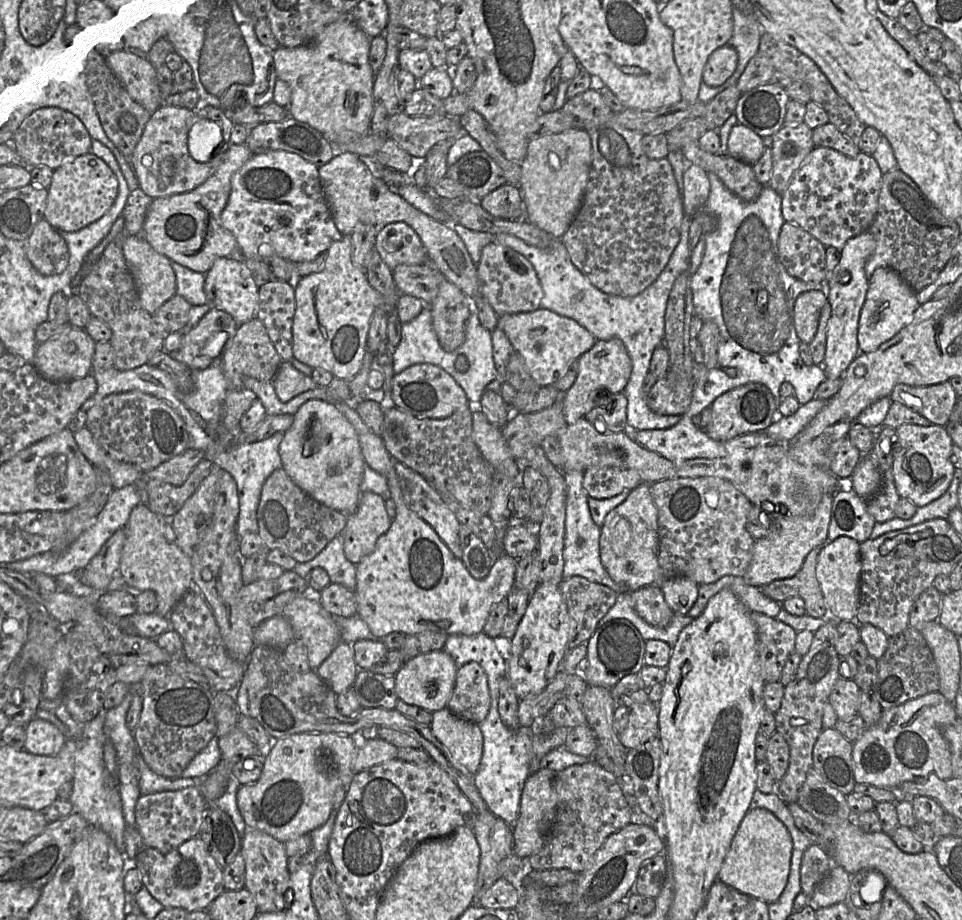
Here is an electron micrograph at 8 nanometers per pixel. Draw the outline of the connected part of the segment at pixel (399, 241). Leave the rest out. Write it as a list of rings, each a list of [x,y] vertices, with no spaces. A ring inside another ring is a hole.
[[[403,221],[380,227],[375,238],[375,249],[391,269],[400,264],[420,265],[428,260],[419,235]]]

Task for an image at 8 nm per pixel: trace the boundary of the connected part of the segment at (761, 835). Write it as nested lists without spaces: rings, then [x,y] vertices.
[[[750,809],[742,819],[718,874],[731,888],[772,903],[779,899],[789,877],[793,842],[786,826],[769,810]]]

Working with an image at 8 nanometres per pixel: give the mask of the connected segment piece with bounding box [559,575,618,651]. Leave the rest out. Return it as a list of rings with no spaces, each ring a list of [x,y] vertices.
[[[576,575],[563,579],[559,588],[575,624],[567,643],[568,651],[589,640],[618,594],[605,585]]]

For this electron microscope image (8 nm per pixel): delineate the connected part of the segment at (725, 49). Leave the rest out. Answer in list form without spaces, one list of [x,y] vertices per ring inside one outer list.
[[[730,44],[716,49],[708,58],[702,73],[702,82],[710,87],[723,85],[735,72],[738,54]]]

